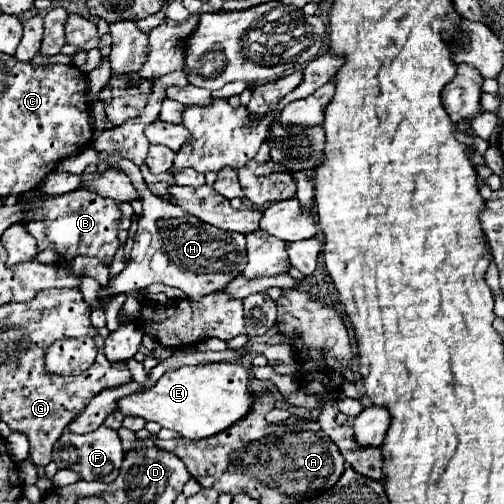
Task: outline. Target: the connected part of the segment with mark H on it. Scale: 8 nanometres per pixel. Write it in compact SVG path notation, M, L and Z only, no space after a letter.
M100 152L98 162L106 162L108 168L122 170L134 182L134 186L138 186L138 194L142 194L144 206L144 216L138 218L138 230L134 234L132 260L114 280L110 280L110 284L104 290L110 290L110 294L116 296L160 282L166 286L180 288L192 300L200 300L210 292L222 290L238 274L244 272L248 264L244 234L218 230L216 226L210 226L200 218L186 214L180 206L156 198L152 192L148 192L140 168L118 154Z

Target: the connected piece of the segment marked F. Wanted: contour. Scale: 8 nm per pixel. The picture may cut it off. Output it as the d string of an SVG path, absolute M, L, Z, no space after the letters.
M100 426L98 430L88 434L64 432L62 438L54 444L54 454L52 454L52 460L58 464L58 468L70 468L82 480L100 480L100 482L112 482L118 478L122 458L124 458L124 450L118 432L106 426Z

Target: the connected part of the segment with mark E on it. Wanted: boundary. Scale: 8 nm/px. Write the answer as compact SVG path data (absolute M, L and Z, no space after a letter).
M214 362L202 366L182 366L166 372L152 388L132 394L118 402L118 410L126 416L140 416L172 428L188 440L202 440L228 430L232 424L250 414L254 392L250 388L250 372L240 362Z

